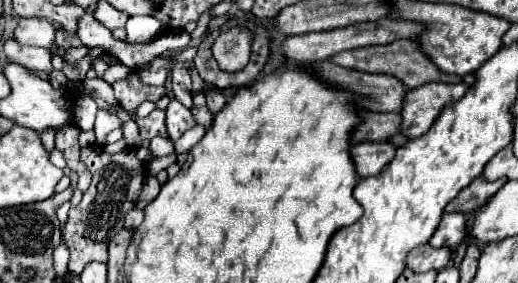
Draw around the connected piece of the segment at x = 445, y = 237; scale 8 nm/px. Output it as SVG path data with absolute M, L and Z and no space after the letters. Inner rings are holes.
M451 212L451 214L445 214L441 218L429 244L437 246L437 248L447 246L447 248L455 250L463 240L465 240L465 214L463 212Z

